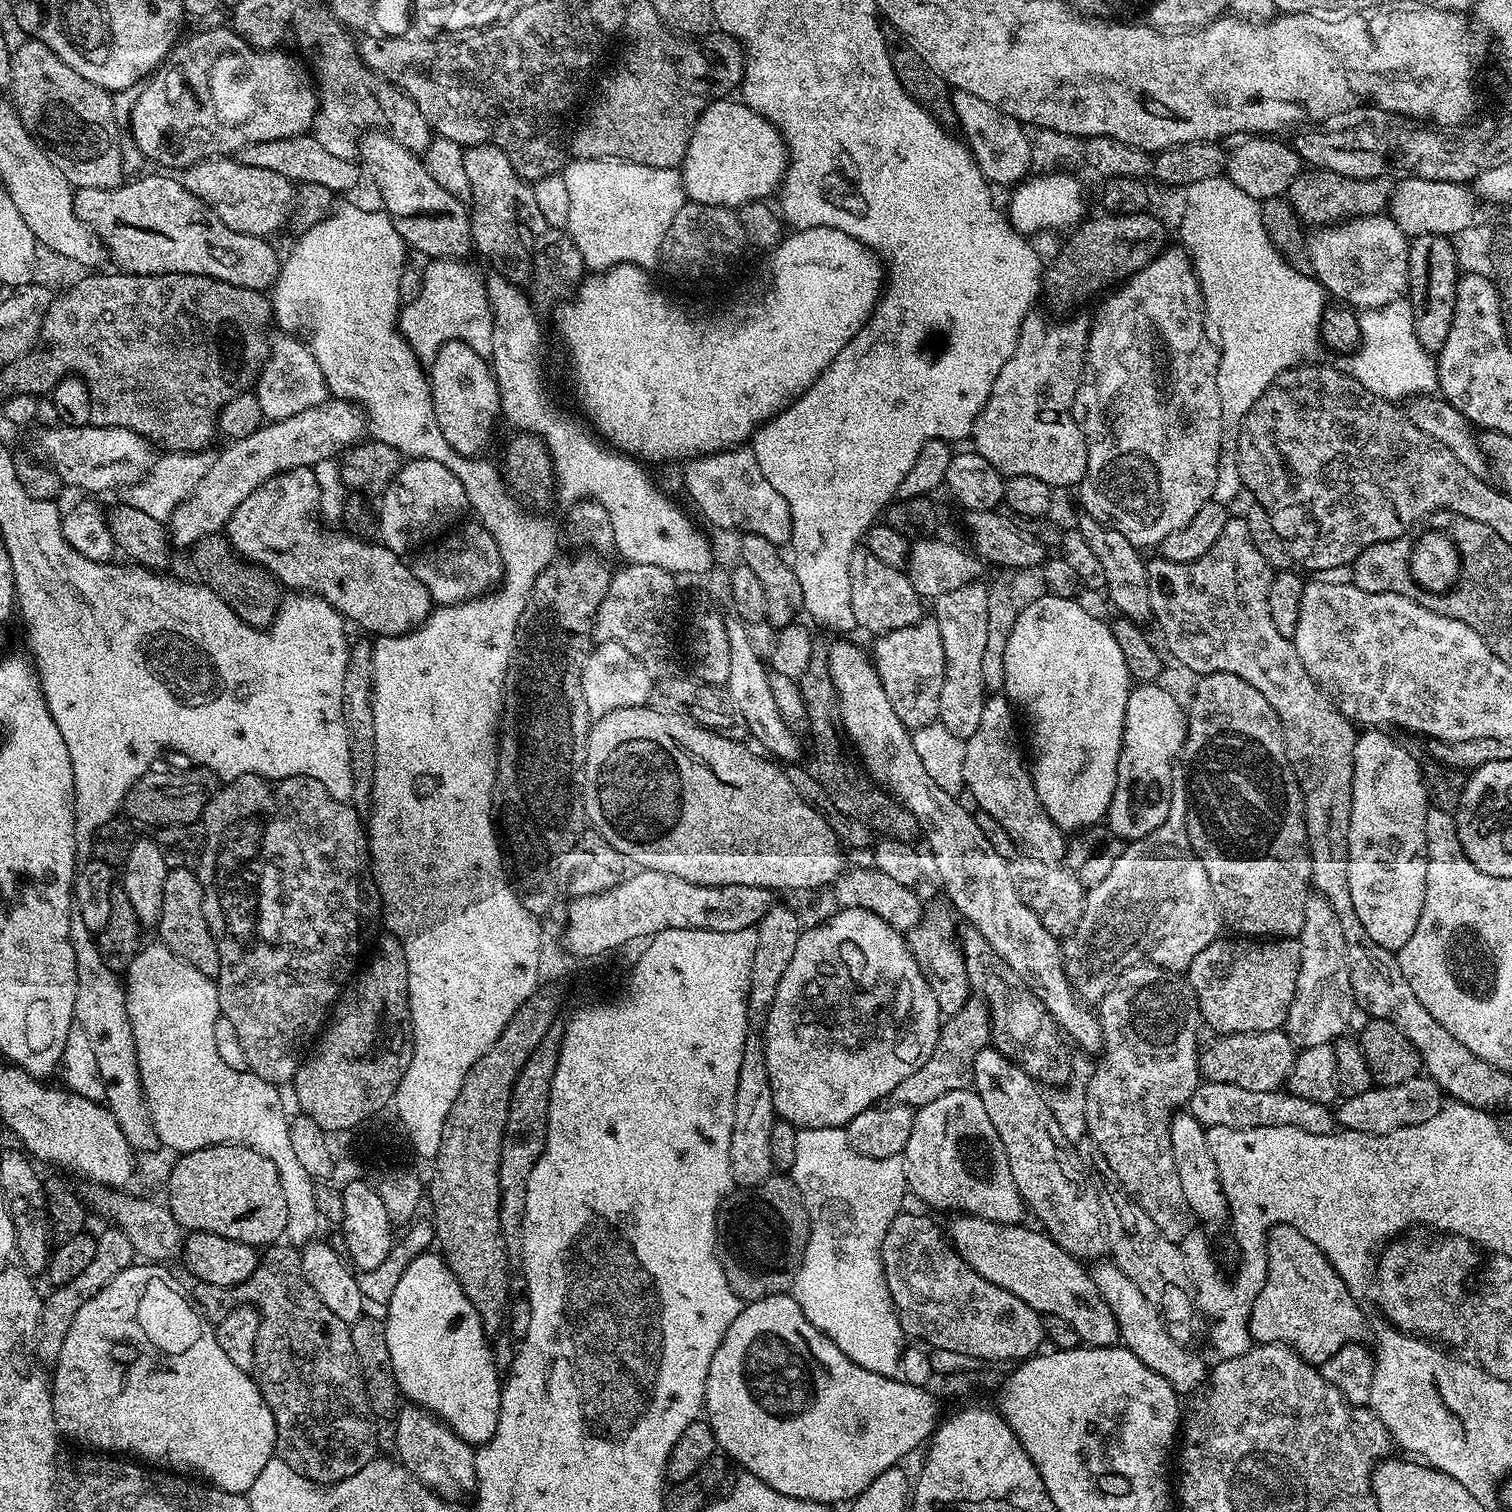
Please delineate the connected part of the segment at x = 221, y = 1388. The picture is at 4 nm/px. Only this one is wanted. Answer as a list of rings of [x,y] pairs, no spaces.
[[[160,1262],[133,1263],[131,1268],[122,1270],[118,1278],[114,1278],[98,1294],[94,1294],[94,1298],[90,1298],[90,1302],[86,1302],[86,1306],[82,1306],[78,1314],[74,1314],[74,1322],[70,1322],[70,1330],[66,1330],[66,1342],[62,1342],[60,1356],[54,1365],[56,1373],[51,1373],[50,1376],[57,1433],[61,1437],[69,1436],[70,1439],[85,1444],[88,1447],[85,1449],[99,1450],[104,1454],[127,1454],[160,1470],[175,1470],[180,1474],[201,1472],[209,1485],[221,1488],[223,1492],[246,1494],[254,1486],[254,1478],[262,1474],[262,1466],[266,1466],[266,1462],[273,1459],[276,1452],[276,1424],[272,1408],[264,1401],[264,1396],[251,1375],[245,1369],[234,1366],[230,1358],[226,1358],[222,1346],[218,1346],[215,1327],[201,1315],[196,1304],[187,1295],[184,1297],[176,1289],[171,1274],[164,1268],[167,1267]]]

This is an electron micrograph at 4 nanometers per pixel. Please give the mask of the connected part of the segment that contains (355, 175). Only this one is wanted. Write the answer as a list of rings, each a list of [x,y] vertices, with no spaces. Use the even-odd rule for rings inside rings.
[[[311,134],[247,144],[238,153],[238,158],[246,166],[262,166],[262,170],[274,170],[274,174],[282,174],[293,182],[326,186],[334,194],[348,192],[359,182],[360,176],[362,180],[362,172],[356,160],[338,158],[328,153],[323,146],[318,146],[316,137]]]

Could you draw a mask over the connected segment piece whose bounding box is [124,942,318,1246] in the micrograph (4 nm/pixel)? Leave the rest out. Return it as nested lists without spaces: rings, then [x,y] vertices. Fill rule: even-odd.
[[[155,942],[149,946],[141,947],[136,956],[130,962],[126,973],[126,1010],[130,1018],[130,1024],[134,1030],[134,1042],[137,1046],[137,1064],[140,1066],[140,1076],[144,1085],[144,1095],[147,1097],[148,1109],[151,1112],[151,1121],[157,1130],[160,1143],[166,1149],[173,1148],[176,1154],[193,1152],[194,1150],[202,1150],[206,1146],[214,1146],[215,1144],[241,1144],[247,1148],[252,1148],[258,1154],[268,1156],[270,1162],[276,1164],[278,1170],[278,1178],[284,1181],[284,1193],[286,1194],[286,1226],[284,1227],[284,1236],[290,1238],[291,1243],[296,1246],[306,1244],[309,1238],[315,1237],[316,1224],[318,1225],[318,1217],[316,1215],[316,1207],[314,1206],[314,1190],[317,1181],[308,1176],[305,1167],[298,1164],[298,1157],[294,1154],[294,1150],[290,1148],[290,1126],[288,1120],[289,1113],[284,1113],[280,1107],[283,1106],[284,1100],[279,1096],[281,1089],[274,1086],[270,1082],[261,1081],[258,1074],[253,1072],[239,1072],[238,1070],[230,1070],[230,1066],[226,1066],[226,1062],[222,1062],[222,1058],[218,1058],[218,1046],[214,1046],[214,1022],[220,1017],[220,990],[216,986],[213,977],[202,974],[202,970],[194,970],[194,966],[190,966],[182,958],[178,958],[172,951],[167,948],[163,942]],[[268,1092],[275,1098],[274,1101],[268,1100]]]

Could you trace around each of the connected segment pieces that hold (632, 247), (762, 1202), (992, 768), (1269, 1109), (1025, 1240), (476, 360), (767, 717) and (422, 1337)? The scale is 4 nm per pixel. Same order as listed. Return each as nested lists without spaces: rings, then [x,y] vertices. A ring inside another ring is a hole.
[[[572,160],[562,175],[570,194],[570,222],[566,232],[581,251],[585,269],[603,270],[614,264],[636,264],[652,270],[655,264],[661,263],[666,230],[670,230],[674,214],[686,203],[677,169],[642,166],[629,160]]]
[[[773,1174],[756,1188],[725,1196],[716,1212],[716,1227],[720,1265],[739,1300],[751,1302],[793,1291],[812,1219],[804,1205],[804,1195],[787,1175]]]
[[[992,694],[985,699],[982,706],[982,718],[978,722],[978,730],[970,734],[970,738],[964,741],[966,746],[966,762],[962,762],[962,774],[964,775],[964,787],[974,794],[981,812],[990,814],[1010,834],[1010,838],[1025,855],[1035,860],[1041,860],[1047,864],[1063,861],[1066,836],[1055,822],[1046,814],[1038,794],[1034,790],[1034,782],[1029,765],[1020,757],[1020,748],[1016,745],[1016,720],[1014,709],[1007,699],[1000,694]]]
[[[1209,1080],[1201,1082],[1190,1101],[1192,1117],[1205,1129],[1214,1126],[1231,1128],[1265,1128],[1266,1126],[1290,1126],[1306,1130],[1306,1134],[1328,1136],[1334,1130],[1334,1112],[1329,1105],[1310,1102],[1310,1098],[1298,1098],[1293,1092],[1277,1090],[1242,1090],[1226,1082]]]
[[[963,1215],[953,1220],[956,1221],[952,1224],[952,1232],[950,1231],[952,1242],[964,1260],[984,1278],[1018,1294],[1018,1298],[1022,1298],[1038,1313],[1066,1318],[1066,1322],[1070,1322],[1070,1326],[1078,1330],[1081,1341],[1085,1345],[1094,1348],[1111,1348],[1121,1343],[1118,1322],[1106,1298],[1096,1289],[1095,1279],[1084,1269],[1087,1267],[1081,1261],[1066,1250],[1062,1250],[1062,1246],[1058,1246],[1051,1236],[1035,1227],[1032,1229],[1014,1224],[995,1224],[977,1216]]]
[[[463,340],[448,341],[430,361],[432,399],[444,436],[463,456],[476,456],[488,444],[502,416],[495,374],[489,361]]]
[[[732,618],[727,621],[728,638],[732,641],[732,653],[730,654],[730,678],[727,682],[728,693],[734,698],[734,702],[738,706],[738,710],[742,710],[742,718],[746,718],[748,730],[751,739],[757,740],[761,744],[759,747],[765,753],[771,754],[777,761],[785,762],[784,760],[796,760],[800,756],[800,740],[792,733],[793,725],[785,719],[778,708],[778,702],[774,698],[774,690],[772,689],[772,680],[770,672],[763,661],[760,660],[757,654],[754,654],[753,647],[749,645],[749,639],[746,638],[746,628],[743,620]]]
[[[425,1254],[414,1258],[414,1262],[410,1262],[410,1266],[402,1274],[398,1286],[394,1286],[394,1294],[388,1300],[386,1311],[386,1346],[401,1397],[443,1420],[468,1444],[487,1444],[496,1433],[500,1421],[502,1376],[496,1373],[496,1360],[488,1349],[490,1340],[484,1334],[478,1310],[474,1310],[470,1298],[466,1298],[458,1278],[454,1278],[454,1274],[445,1264],[444,1257],[439,1254]]]

